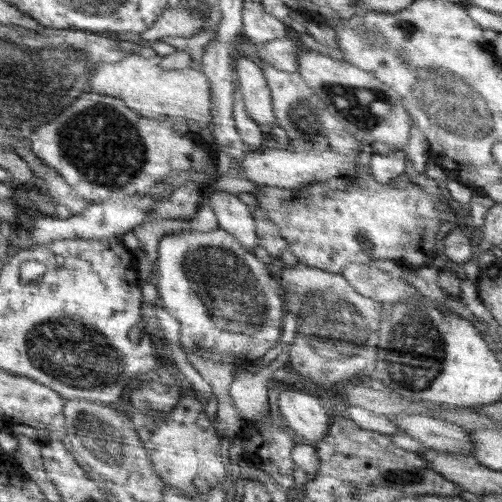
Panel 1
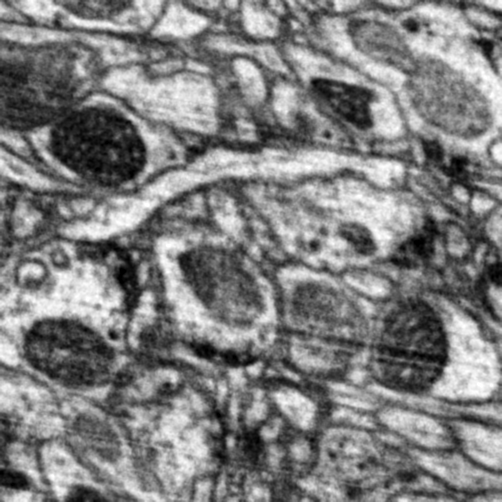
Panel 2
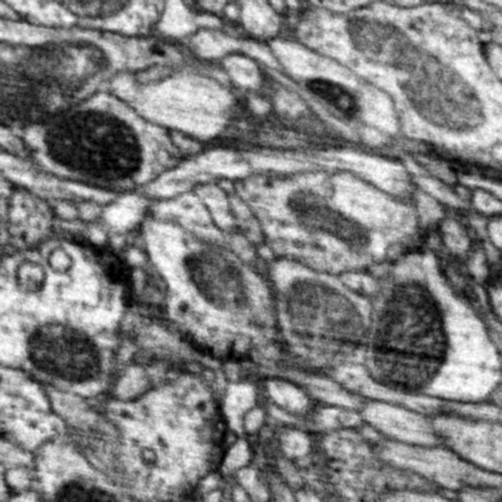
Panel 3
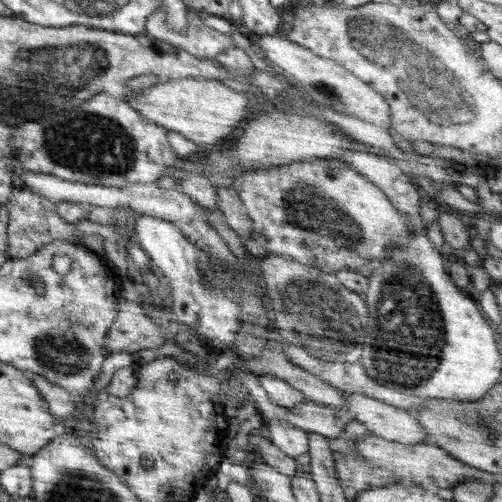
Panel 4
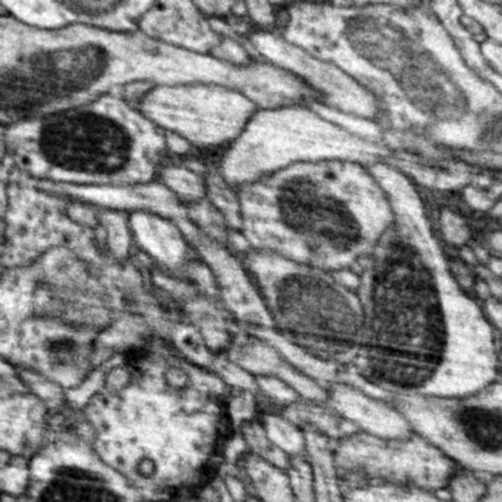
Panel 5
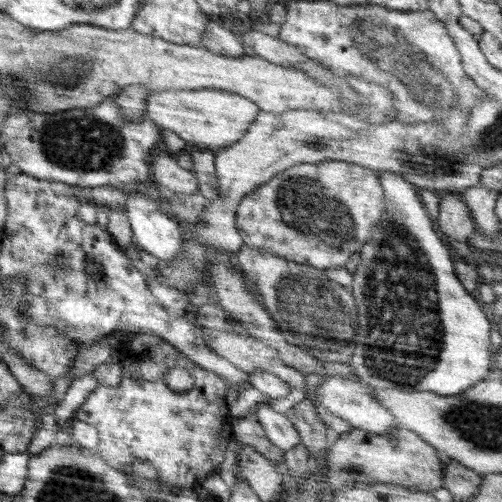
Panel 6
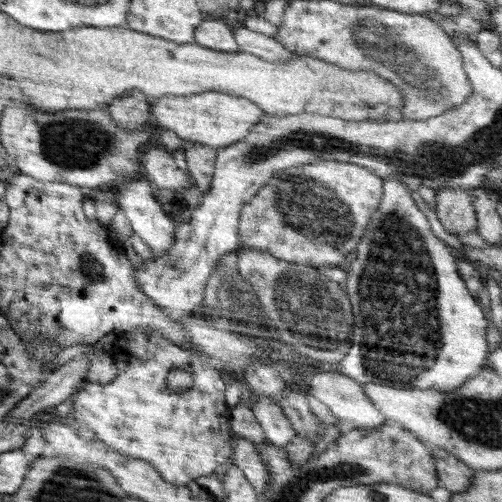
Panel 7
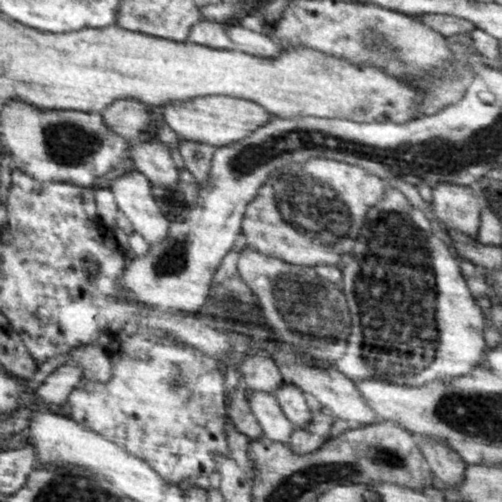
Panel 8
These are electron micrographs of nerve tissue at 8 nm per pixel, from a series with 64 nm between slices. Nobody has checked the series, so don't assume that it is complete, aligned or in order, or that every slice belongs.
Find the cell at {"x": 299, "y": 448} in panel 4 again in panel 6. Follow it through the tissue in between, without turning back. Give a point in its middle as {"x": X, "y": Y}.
{"x": 280, "y": 430}

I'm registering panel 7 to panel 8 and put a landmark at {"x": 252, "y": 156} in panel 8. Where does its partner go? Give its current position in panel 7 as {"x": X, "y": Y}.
{"x": 252, "y": 156}

